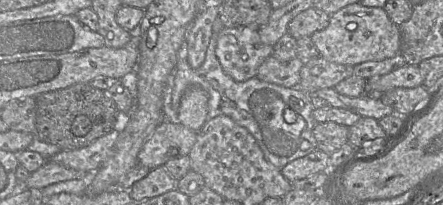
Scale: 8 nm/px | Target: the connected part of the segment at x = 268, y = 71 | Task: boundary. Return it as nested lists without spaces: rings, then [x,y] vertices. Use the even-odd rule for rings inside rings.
[[[272,55],[258,68],[256,77],[261,81],[286,88],[299,88],[300,72],[303,66],[304,62],[299,57],[282,62]]]

